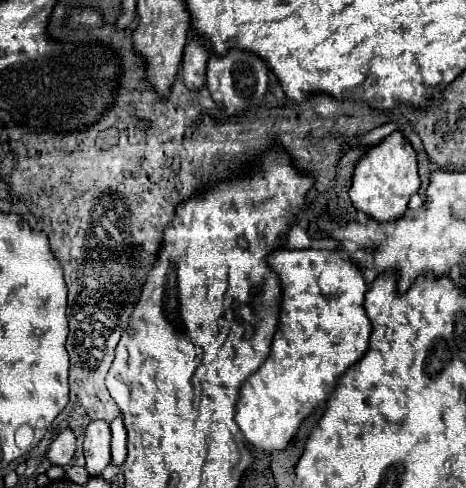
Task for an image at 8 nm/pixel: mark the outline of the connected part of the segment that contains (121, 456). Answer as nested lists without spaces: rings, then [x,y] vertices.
[[[112,420],[112,464],[120,466],[126,460],[126,428],[122,420]]]

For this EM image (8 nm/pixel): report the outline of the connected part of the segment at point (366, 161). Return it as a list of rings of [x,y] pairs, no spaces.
[[[392,132],[386,140],[378,146],[370,148],[356,164],[350,200],[356,210],[368,214],[378,222],[388,222],[394,218],[402,218],[408,208],[408,200],[420,188],[418,166],[416,166],[416,152],[410,142],[402,136],[402,132]]]

